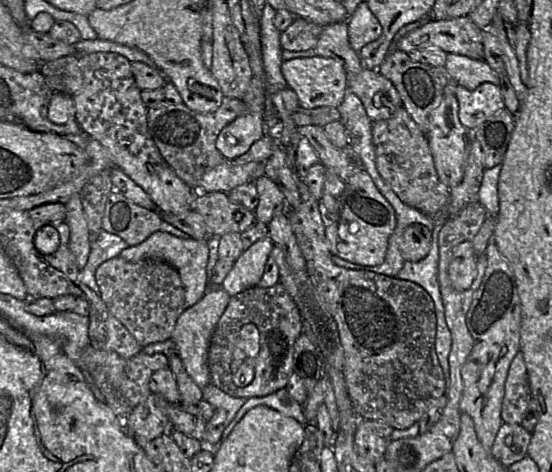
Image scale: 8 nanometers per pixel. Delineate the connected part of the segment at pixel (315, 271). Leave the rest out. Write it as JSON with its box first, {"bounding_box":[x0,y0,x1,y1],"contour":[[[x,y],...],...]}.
{"bounding_box":[287,194,446,429],"contour":[[[311,194],[307,201],[288,210],[287,214],[306,261],[307,272],[336,322],[344,355],[343,373],[355,412],[362,419],[379,420],[393,429],[409,428],[435,400],[446,395],[446,378],[435,350],[437,317],[432,298],[412,281],[336,265],[326,237],[327,214],[320,201]]]}

